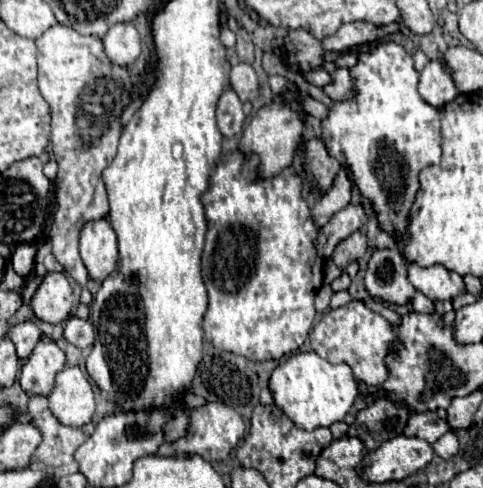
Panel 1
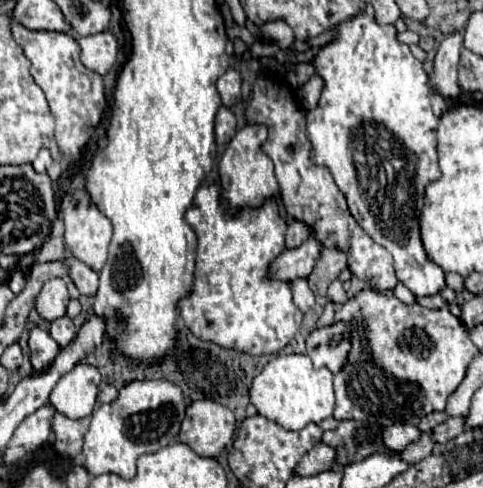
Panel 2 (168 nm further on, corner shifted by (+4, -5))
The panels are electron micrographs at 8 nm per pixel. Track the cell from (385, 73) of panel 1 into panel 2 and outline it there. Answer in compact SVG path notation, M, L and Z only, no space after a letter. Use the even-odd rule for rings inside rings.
M366 5L360 13L334 27L334 39L324 45L312 59L316 75L322 77L324 89L318 107L308 113L306 135L312 145L310 159L316 165L328 167L336 185L348 199L348 207L362 229L394 257L398 281L414 295L436 295L444 285L444 271L428 257L420 241L420 213L424 207L424 189L436 173L436 127L438 117L430 107L430 85L422 63L410 53L408 45L400 43L394 25L380 25L374 19L374 9Z

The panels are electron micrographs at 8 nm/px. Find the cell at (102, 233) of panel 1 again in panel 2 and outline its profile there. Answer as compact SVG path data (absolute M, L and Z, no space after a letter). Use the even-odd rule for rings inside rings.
M74 189L72 195L66 201L66 207L62 209L62 221L64 221L64 241L68 251L92 267L94 271L100 271L104 267L104 261L108 257L108 245L112 239L112 223L110 219L100 213L100 209L92 203L86 189Z

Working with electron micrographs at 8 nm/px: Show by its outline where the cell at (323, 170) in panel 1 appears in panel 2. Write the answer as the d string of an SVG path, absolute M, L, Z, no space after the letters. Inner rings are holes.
M258 75L252 89L252 99L246 107L248 123L262 123L268 127L268 139L262 145L262 151L274 161L276 181L280 185L280 199L286 207L286 213L296 221L302 221L310 227L310 233L322 243L324 249L336 247L348 255L348 269L356 277L364 279L370 287L386 291L394 289L398 283L392 269L392 255L378 243L374 243L358 221L352 217L346 197L336 187L332 173L318 167L310 161L310 141L306 137L306 111L298 103L296 95L284 81L268 79Z

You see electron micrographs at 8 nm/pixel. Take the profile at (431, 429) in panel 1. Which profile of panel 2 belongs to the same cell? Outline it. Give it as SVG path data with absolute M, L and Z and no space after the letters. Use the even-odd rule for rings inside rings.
M392 425L382 431L382 441L392 451L402 451L406 445L414 443L420 437L420 431L412 425Z

